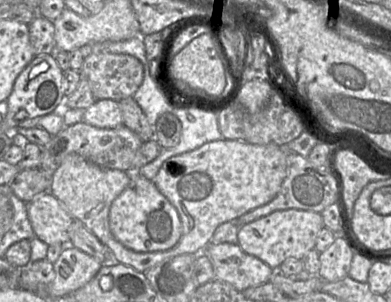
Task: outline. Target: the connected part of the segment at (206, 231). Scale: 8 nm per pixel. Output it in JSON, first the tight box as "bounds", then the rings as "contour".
{"bounds":[112,139,287,272],"contour":[[[221,139],[205,143],[197,149],[167,159],[152,181],[179,214],[182,225],[179,241],[168,250],[155,252],[136,252],[120,244],[118,252],[112,254],[113,257],[120,264],[131,266],[139,272],[145,272],[175,256],[201,253],[211,242],[212,236],[220,224],[235,221],[243,214],[270,202],[277,195],[287,175],[287,155],[286,147],[275,144],[256,145],[240,140]]]}

